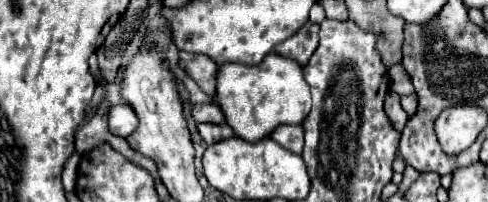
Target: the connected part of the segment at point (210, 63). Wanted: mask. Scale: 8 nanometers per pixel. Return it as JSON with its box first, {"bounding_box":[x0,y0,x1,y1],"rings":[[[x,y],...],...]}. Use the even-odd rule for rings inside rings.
{"bounding_box":[181,51,219,97],"rings":[[[181,51],[181,67],[187,67],[187,71],[191,71],[191,77],[199,83],[199,87],[203,87],[207,95],[215,97],[219,65],[213,59],[209,59],[207,55],[193,55]]]}

